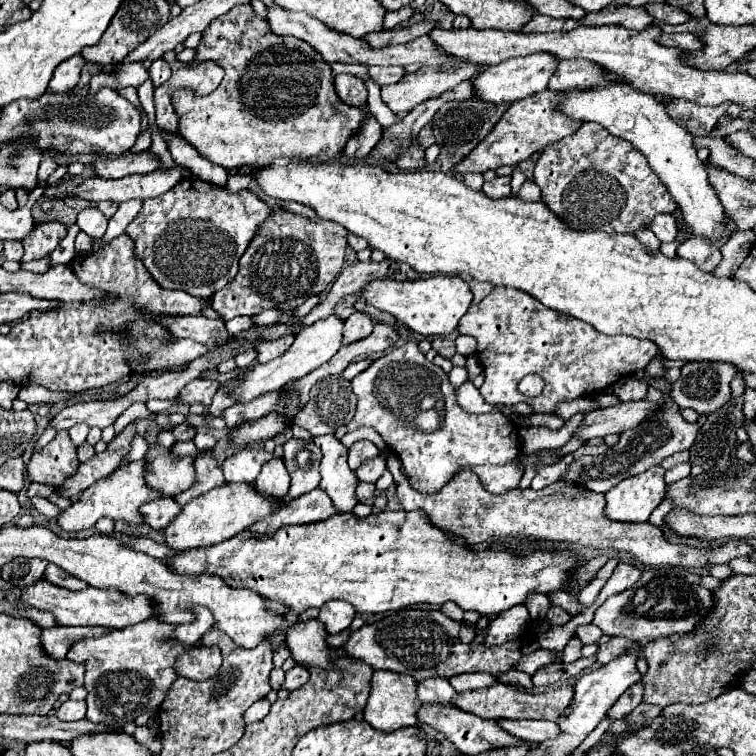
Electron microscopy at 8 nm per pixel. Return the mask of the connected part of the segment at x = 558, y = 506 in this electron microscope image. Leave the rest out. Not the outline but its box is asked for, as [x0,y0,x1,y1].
[386,448,754,566]

